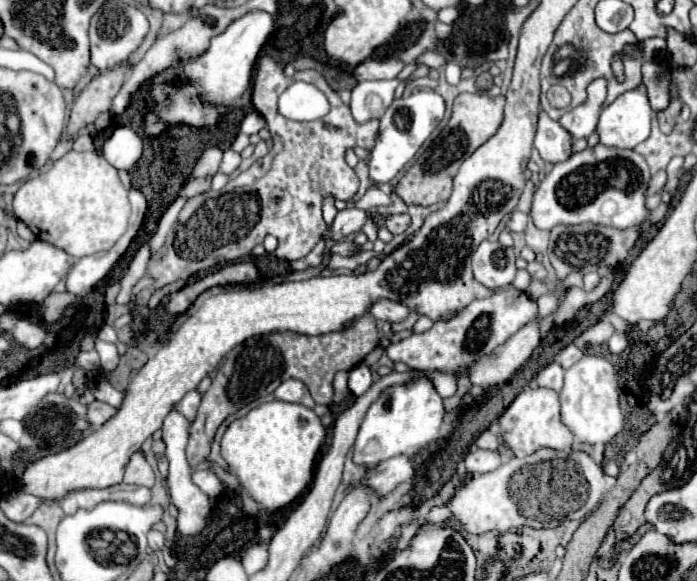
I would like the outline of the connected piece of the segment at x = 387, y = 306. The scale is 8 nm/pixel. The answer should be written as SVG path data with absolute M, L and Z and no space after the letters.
M380 300L378 304L372 304L370 308L370 314L378 320L384 320L384 322L402 322L408 318L410 310L404 306L404 304L398 304L398 302L392 302L392 300Z

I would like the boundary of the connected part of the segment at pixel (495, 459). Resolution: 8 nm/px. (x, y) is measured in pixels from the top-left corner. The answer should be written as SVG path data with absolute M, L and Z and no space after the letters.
M476 446L470 448L468 456L464 458L464 474L482 474L482 472L492 472L502 464L502 456L498 452L490 450L480 450Z

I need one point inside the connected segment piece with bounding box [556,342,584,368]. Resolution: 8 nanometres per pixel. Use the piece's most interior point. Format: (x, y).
(570, 354)

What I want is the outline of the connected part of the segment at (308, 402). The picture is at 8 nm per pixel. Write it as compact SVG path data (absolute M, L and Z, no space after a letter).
M294 378L284 380L284 382L276 388L274 396L276 396L278 400L296 402L296 404L302 404L302 406L306 406L306 408L314 408L314 400L312 400L306 384L300 382L300 380L294 380Z

